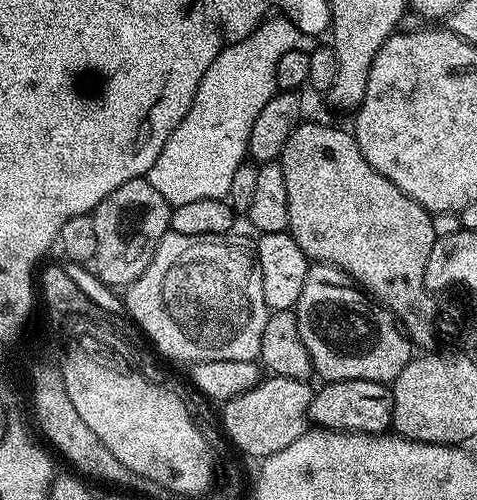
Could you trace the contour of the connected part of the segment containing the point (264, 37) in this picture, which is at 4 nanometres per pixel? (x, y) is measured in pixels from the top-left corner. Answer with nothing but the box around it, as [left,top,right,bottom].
[147,17,318,206]

